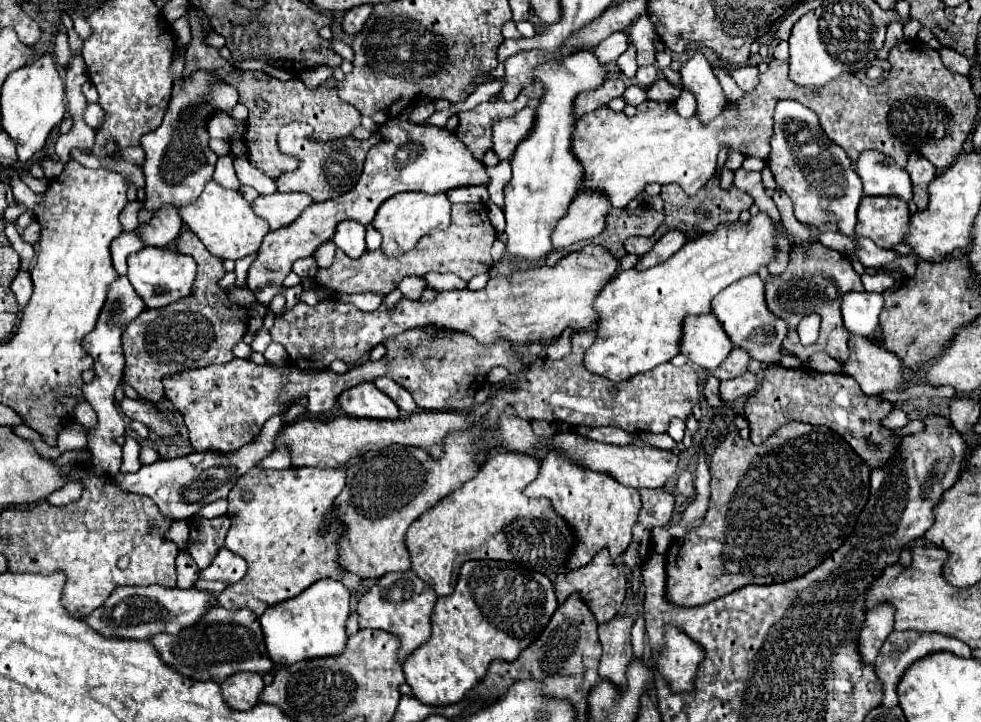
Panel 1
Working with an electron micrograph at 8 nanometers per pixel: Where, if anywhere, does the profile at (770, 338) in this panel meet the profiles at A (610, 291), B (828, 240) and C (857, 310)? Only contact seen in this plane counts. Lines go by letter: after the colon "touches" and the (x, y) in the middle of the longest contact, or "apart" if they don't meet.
A: touches (729, 285)
B: apart
C: apart

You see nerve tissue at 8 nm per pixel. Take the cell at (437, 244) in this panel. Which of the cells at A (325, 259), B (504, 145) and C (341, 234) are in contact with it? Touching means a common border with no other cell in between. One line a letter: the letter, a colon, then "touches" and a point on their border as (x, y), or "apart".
A: touches (332, 261)
B: apart
C: touches (349, 256)

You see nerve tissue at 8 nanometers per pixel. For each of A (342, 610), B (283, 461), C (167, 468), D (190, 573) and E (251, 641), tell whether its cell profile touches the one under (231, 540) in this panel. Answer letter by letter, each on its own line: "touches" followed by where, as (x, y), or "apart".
A: touches (305, 589)
B: touches (273, 468)
C: touches (239, 478)
D: apart
E: touches (238, 609)

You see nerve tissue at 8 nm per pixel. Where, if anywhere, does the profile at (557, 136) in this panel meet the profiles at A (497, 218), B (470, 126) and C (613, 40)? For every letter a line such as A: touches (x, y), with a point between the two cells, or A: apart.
A: touches (504, 220)
B: touches (542, 87)
C: touches (597, 57)

